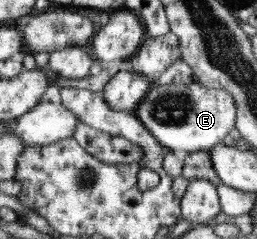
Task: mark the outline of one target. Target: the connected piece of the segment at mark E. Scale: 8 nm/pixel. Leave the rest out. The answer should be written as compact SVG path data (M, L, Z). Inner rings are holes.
M196 81L188 85L159 85L154 82L134 114L155 136L159 145L182 155L209 151L213 146L221 144L229 131L235 129L237 109L233 97L223 89L208 89Z

